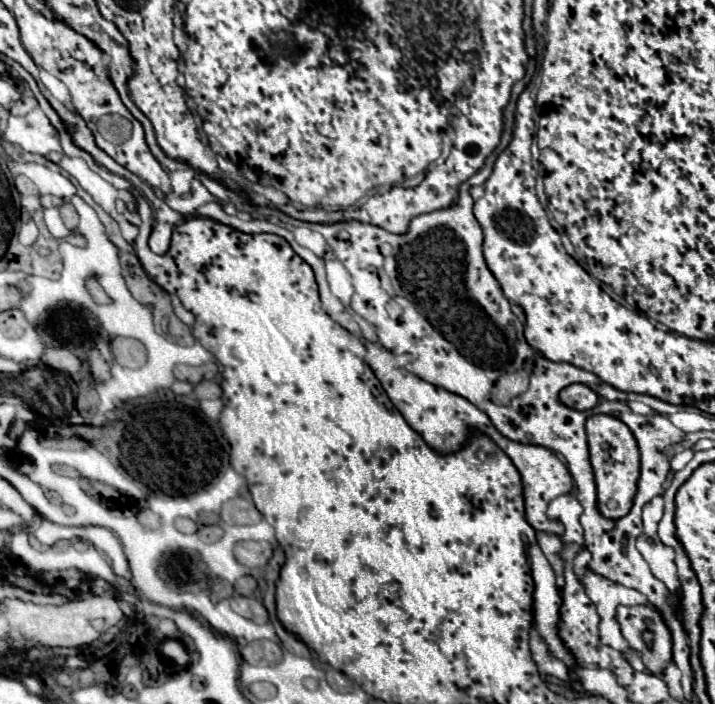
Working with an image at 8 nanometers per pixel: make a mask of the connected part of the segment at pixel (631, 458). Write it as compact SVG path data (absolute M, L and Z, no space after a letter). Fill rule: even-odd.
M608 414L590 416L586 420L586 434L590 446L590 462L598 486L598 508L602 516L618 520L630 512L640 478L640 452L636 438L622 420L616 420L614 416Z

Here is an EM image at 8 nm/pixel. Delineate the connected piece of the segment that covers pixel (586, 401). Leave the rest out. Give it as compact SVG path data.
M570 384L560 392L560 400L574 410L592 410L598 402L598 396L586 384Z

